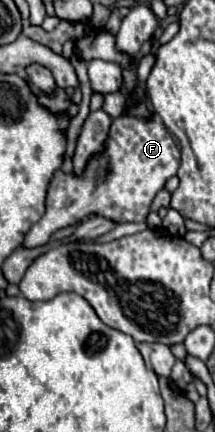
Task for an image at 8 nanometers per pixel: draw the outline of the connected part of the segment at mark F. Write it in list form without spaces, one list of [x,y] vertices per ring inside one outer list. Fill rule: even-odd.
[[[127,115],[113,119],[105,155],[93,157],[81,177],[55,171],[47,191],[47,211],[35,225],[31,225],[21,247],[35,249],[47,245],[55,231],[69,227],[93,213],[117,223],[145,221],[155,193],[161,191],[165,181],[177,173],[179,161],[181,153],[175,145],[175,139],[157,115],[151,121]]]

